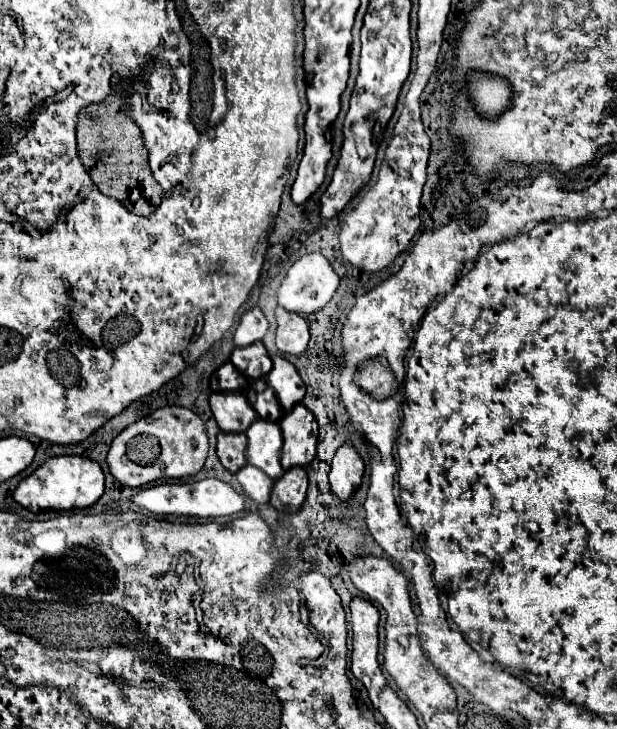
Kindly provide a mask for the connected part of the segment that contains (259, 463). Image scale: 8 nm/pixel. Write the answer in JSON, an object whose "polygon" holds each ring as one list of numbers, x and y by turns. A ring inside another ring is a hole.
{"polygon":[[254,421,248,431,248,447,246,447,246,461,258,469,262,469,268,477,278,479,282,475,280,465,280,427,272,421]]}

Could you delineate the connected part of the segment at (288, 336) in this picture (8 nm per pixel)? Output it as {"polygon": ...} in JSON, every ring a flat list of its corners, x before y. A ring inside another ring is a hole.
{"polygon":[[276,307,276,347,286,355,300,355,306,351,310,331,308,323,302,315,286,311,284,307]]}

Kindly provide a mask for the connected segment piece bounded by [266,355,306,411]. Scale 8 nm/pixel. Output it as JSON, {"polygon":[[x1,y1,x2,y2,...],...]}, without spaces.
{"polygon":[[272,355,272,371,266,375,268,385,274,389,276,399,280,401,284,411,290,411,304,397,304,383,296,371,296,367,280,355]]}

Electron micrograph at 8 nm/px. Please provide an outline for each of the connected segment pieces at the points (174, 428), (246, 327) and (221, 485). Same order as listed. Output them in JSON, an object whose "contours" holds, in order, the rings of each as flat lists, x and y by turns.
{"contours":[[[160,407,152,415,142,417,136,423,128,425,112,441,106,461,116,481,120,481,126,487,140,487,162,477,180,479,196,475,202,469,206,455,208,455,208,437,204,421,186,407]],[[252,307,242,315,240,325,234,333,234,343,236,347,248,347,254,341,260,341,266,335,266,331,268,331,268,321,264,313,260,311,260,307]],[[202,479,196,483,164,483,150,489,142,489,130,499,134,505,154,515,184,515,184,517,226,517,244,509,244,499,220,479]]]}

